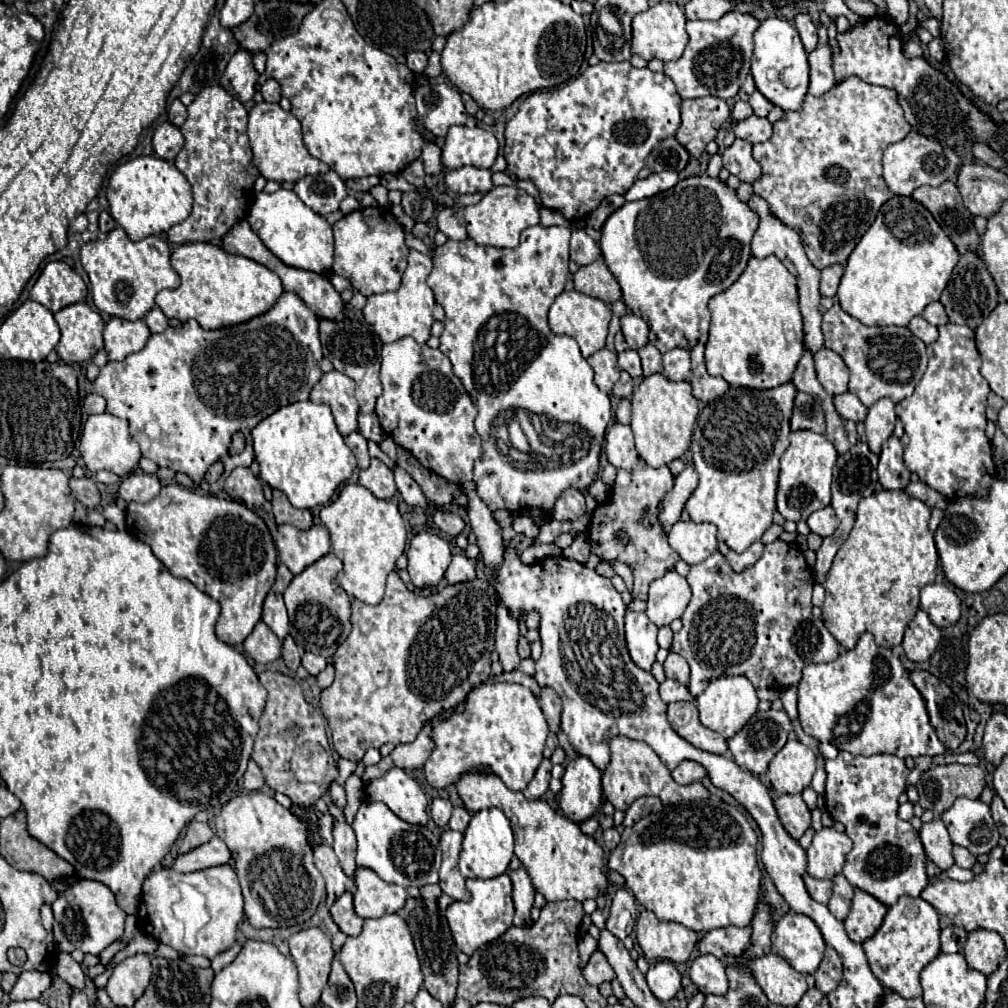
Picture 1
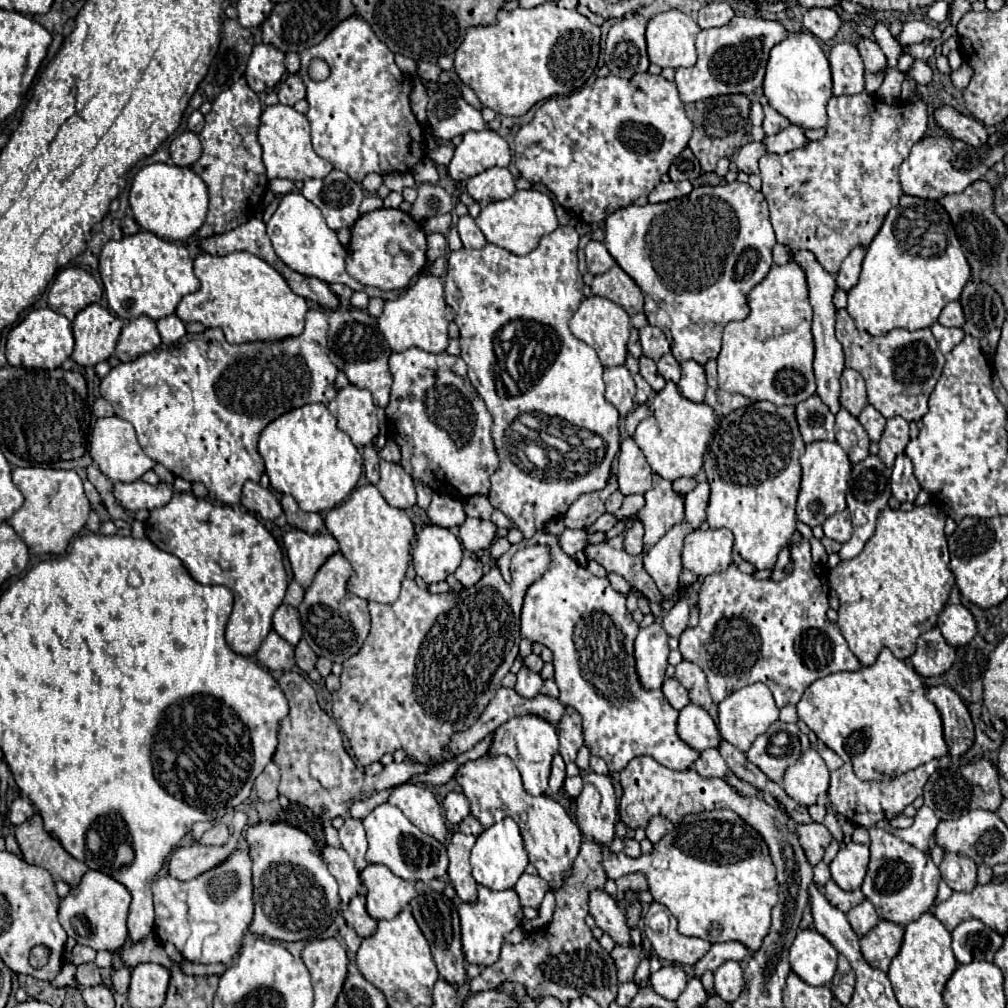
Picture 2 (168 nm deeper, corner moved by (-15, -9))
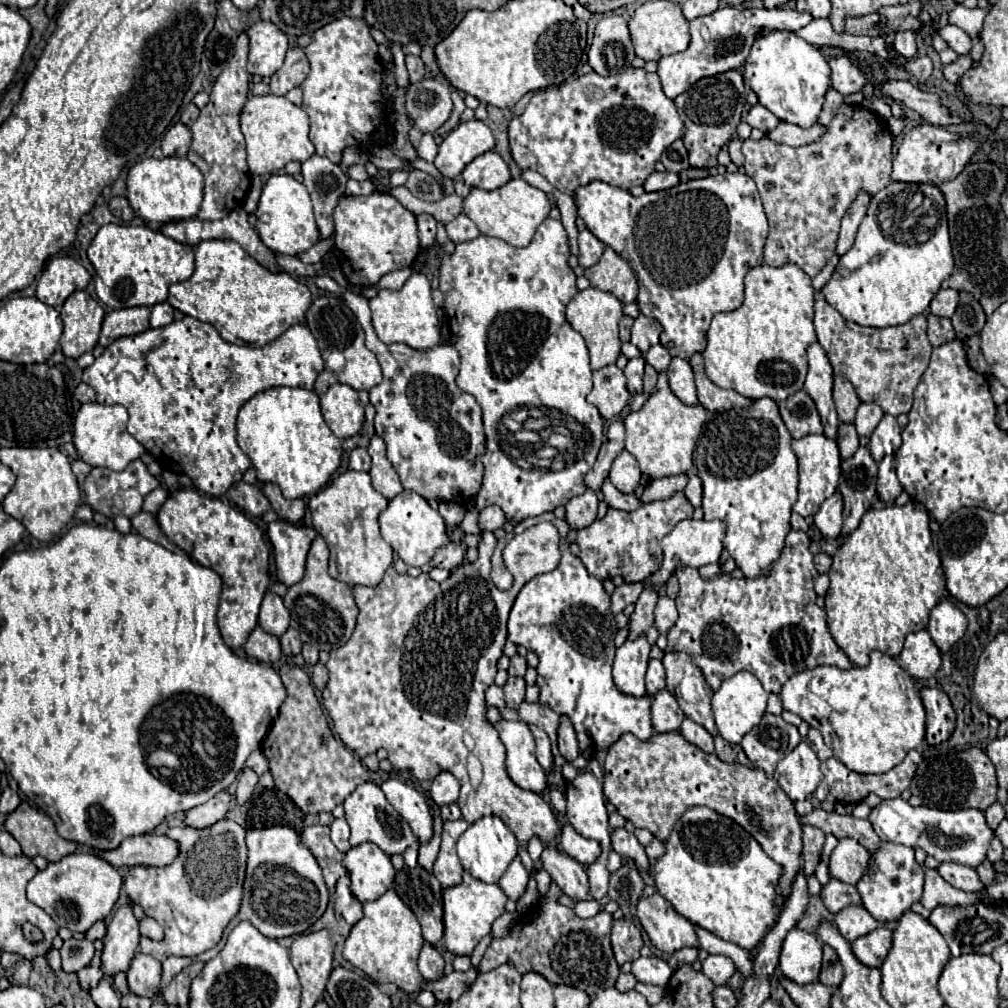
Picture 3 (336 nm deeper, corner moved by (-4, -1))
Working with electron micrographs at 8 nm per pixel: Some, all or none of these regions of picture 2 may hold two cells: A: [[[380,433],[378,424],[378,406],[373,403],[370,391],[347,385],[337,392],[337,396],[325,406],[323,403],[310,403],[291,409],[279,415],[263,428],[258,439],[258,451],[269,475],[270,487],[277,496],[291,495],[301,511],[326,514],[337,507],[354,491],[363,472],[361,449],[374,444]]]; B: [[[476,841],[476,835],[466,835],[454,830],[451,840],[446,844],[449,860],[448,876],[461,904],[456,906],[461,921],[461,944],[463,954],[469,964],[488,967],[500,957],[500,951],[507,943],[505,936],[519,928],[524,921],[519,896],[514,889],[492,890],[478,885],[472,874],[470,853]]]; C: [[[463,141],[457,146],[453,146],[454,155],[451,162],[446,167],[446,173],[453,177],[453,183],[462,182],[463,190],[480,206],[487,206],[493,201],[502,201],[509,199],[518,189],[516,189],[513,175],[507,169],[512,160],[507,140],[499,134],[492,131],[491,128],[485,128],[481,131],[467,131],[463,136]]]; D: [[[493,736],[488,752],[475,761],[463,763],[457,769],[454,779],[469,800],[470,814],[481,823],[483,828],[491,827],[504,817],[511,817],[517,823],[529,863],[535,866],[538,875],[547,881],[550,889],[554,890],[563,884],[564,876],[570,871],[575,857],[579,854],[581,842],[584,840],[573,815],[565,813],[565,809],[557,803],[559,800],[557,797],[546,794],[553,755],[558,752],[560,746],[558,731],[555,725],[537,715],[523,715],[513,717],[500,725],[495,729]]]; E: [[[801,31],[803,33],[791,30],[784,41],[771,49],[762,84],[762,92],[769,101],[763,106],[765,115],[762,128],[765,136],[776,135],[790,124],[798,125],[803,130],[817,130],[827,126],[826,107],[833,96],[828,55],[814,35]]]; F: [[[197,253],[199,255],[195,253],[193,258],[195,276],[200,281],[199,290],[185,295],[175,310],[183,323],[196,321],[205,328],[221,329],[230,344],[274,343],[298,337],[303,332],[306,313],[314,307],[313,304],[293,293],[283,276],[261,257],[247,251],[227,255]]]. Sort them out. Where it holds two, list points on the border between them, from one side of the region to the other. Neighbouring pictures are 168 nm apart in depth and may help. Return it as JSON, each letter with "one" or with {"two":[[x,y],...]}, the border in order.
{"A":{"two":[[327,406],[330,414],[335,419],[336,425],[360,449]]},"B":{"two":[[478,885],[476,887],[476,898],[470,902],[461,902]]},"C":{"two":[[506,167],[491,166],[471,176],[463,183]]},"D":{"two":[[487,752],[505,754],[519,773],[522,787],[530,794],[545,794]]},"E":{"two":[[767,104],[772,106],[790,123]]},"F":"one"}

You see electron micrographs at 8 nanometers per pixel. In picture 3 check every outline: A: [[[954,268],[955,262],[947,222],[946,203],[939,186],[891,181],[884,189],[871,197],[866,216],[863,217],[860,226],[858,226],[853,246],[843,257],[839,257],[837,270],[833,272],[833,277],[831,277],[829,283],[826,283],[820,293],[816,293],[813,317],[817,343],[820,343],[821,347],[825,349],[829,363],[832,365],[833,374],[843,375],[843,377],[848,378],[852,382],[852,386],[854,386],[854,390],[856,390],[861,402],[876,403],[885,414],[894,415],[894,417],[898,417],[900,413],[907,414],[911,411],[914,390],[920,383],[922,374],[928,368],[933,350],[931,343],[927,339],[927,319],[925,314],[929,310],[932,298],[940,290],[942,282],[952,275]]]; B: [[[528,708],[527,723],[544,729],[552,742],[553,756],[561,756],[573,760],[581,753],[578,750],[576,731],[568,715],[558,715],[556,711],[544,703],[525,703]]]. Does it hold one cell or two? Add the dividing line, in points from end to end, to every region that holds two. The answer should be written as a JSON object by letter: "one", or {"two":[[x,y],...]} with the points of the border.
{"A":{"two":[[820,292],[846,319],[863,326],[894,326],[906,322],[916,314],[924,314]]},"B":{"two":[[561,716],[556,727],[556,748],[559,755]]}}

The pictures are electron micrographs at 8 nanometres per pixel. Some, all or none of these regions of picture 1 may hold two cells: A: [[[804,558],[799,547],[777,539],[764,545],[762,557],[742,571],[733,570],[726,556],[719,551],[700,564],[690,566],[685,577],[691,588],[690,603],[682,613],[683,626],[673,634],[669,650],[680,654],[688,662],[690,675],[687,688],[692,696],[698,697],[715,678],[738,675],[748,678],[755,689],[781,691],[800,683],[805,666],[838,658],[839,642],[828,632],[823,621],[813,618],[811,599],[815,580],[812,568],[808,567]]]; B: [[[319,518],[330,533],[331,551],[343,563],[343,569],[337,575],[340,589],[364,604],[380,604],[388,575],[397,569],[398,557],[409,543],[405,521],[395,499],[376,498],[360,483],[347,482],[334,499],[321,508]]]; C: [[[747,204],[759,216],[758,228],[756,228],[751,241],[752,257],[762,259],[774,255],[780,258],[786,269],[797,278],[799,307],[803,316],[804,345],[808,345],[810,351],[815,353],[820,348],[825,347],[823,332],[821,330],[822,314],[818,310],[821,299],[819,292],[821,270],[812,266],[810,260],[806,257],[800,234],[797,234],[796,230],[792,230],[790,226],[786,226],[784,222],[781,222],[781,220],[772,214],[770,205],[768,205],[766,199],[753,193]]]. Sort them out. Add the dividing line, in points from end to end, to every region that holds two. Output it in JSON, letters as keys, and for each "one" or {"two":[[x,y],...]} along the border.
{"A":"one","B":"one","C":"one"}

